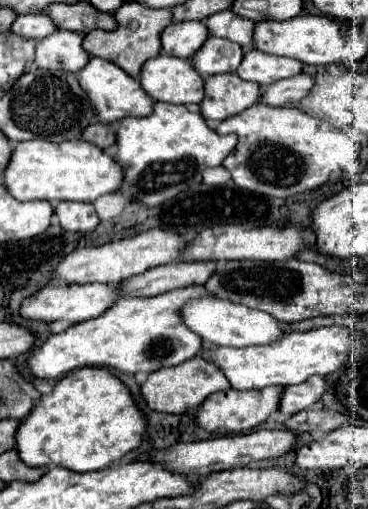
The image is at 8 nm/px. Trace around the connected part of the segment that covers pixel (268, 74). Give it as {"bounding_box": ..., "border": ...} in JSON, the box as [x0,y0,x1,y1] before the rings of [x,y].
{"bounding_box":[235,50,303,86],"border":[[[249,50],[249,52],[245,52],[235,74],[241,80],[249,80],[249,82],[255,82],[259,86],[267,86],[267,84],[273,84],[277,80],[291,78],[291,76],[299,74],[301,68],[303,68],[303,64],[299,64],[299,60],[267,56],[265,52]]]}

